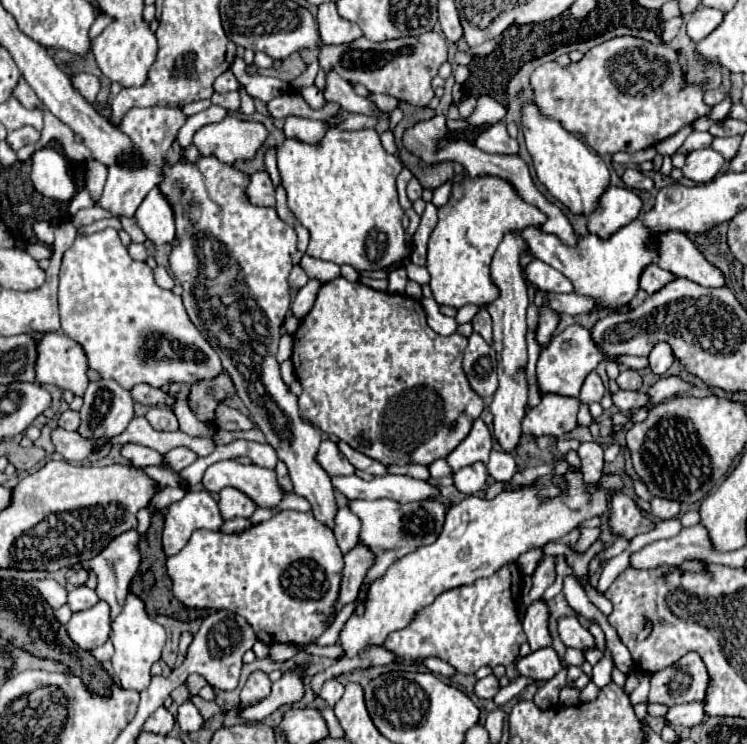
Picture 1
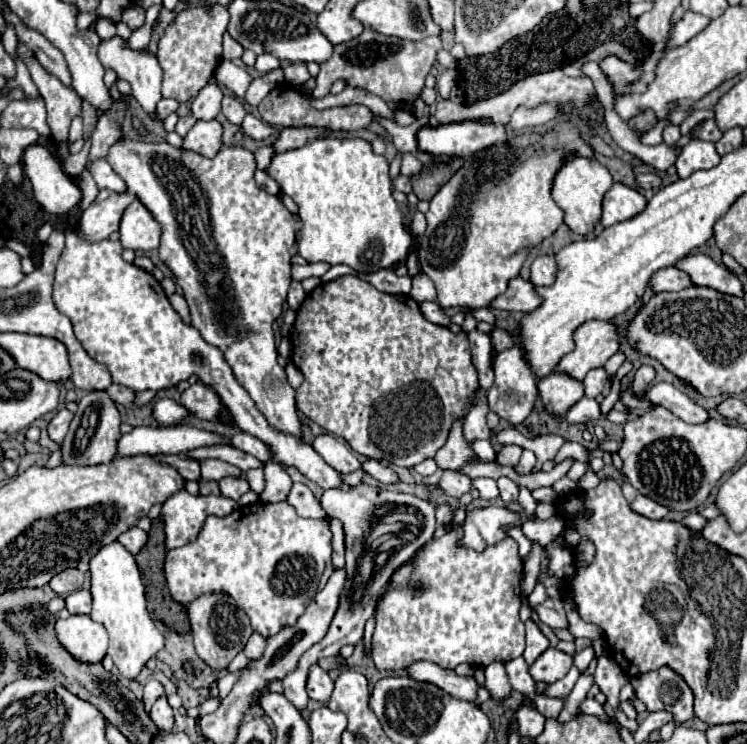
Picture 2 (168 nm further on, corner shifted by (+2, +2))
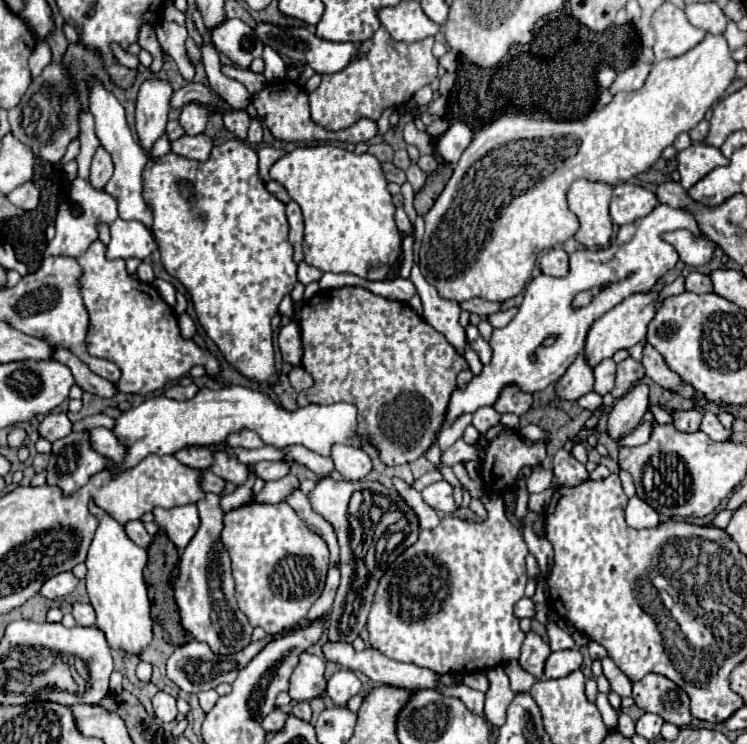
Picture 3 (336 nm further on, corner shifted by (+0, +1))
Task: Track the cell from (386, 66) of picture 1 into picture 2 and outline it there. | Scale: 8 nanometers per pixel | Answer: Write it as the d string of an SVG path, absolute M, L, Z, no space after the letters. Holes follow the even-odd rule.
M365 28L361 36L337 44L333 48L333 56L329 60L325 60L325 64L321 64L317 86L313 90L313 94L325 96L329 94L329 88L335 80L345 80L349 86L359 86L365 88L377 96L381 96L385 102L393 100L393 102L403 102L405 104L413 104L413 111L416 119L423 117L425 111L425 103L419 98L423 86L425 86L425 76L429 74L429 70L435 64L437 52L441 50L441 38L439 36L429 36L425 40L419 42L411 42L411 40L401 40L401 38L393 38L393 36L383 36L373 32L371 28Z

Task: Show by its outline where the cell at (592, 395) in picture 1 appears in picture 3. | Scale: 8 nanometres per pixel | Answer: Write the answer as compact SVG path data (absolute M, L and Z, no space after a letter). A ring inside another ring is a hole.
M603 359L595 367L595 391L599 395L605 395L613 389L615 385L615 361L613 359Z

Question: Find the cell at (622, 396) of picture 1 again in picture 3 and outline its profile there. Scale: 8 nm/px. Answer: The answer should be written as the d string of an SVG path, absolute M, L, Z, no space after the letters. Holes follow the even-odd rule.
M705 413L703 415L701 431L707 433L713 441L729 441L731 439L731 429L725 429L713 413Z

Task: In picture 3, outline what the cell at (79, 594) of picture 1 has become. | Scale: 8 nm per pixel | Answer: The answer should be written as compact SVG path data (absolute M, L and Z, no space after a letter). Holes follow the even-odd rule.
M83 603L73 605L73 617L75 617L77 625L83 625L83 627L95 625L95 609L91 605L83 605Z

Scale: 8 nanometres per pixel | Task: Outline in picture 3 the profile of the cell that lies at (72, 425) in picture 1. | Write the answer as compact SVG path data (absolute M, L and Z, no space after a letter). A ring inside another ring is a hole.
M49 413L41 423L39 423L39 435L47 439L49 443L55 443L61 437L67 437L71 433L71 421L67 419L65 413Z

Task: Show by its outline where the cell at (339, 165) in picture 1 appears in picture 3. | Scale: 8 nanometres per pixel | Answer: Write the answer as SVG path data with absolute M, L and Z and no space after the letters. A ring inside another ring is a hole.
M335 145L297 147L271 167L271 179L281 183L303 211L305 263L321 269L323 273L351 273L367 281L383 281L387 277L389 267L401 255L401 233L393 219L395 205L387 191L387 181L377 157L369 153L355 155L353 151L345 151Z

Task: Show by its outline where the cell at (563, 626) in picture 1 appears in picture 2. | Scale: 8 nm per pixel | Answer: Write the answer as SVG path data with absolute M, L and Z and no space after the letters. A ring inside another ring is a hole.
M547 598L541 606L535 608L541 622L545 622L549 628L567 628L569 622L565 618L565 610L561 604L561 598Z

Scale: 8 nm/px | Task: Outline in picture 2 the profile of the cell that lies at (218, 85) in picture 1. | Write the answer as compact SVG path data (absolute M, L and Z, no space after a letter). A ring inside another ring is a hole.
M207 84L193 100L193 116L197 120L213 120L221 112L221 98L223 90L217 84Z

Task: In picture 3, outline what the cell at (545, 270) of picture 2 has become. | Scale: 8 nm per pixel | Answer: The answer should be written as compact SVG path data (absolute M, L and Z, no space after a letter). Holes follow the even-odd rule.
M549 249L541 257L541 271L551 277L565 277L569 273L569 255L563 249Z

